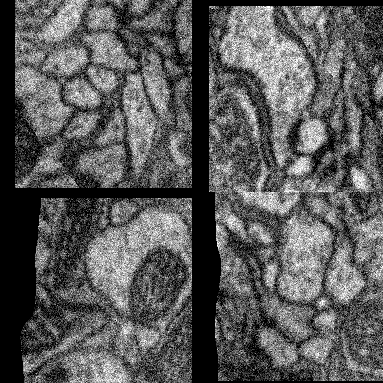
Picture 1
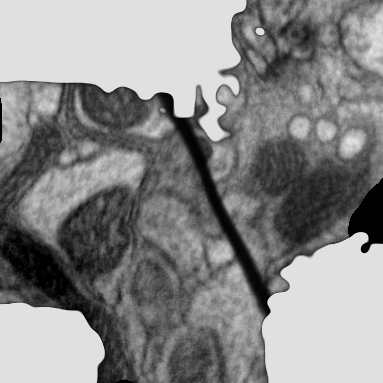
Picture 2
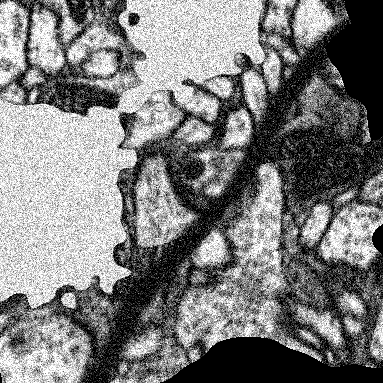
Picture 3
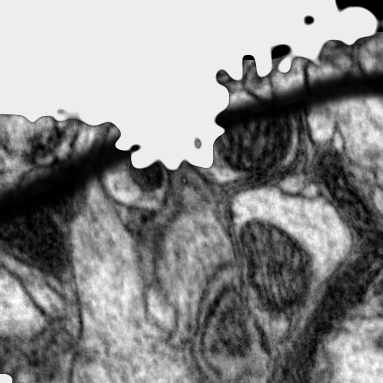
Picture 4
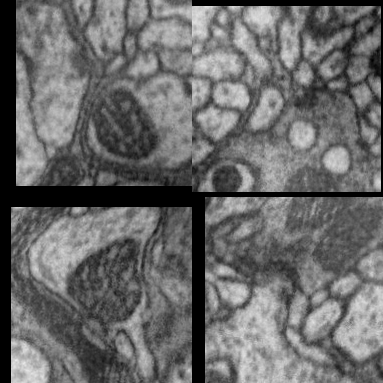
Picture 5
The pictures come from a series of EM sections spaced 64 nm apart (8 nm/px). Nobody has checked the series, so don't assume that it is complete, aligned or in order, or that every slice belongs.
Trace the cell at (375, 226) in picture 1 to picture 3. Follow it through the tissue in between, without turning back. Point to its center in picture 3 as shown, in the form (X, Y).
(97, 37)

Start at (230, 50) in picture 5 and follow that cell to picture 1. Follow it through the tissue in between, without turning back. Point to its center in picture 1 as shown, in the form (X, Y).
(107, 49)

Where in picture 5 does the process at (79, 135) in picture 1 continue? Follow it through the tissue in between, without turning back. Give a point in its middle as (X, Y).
(199, 150)

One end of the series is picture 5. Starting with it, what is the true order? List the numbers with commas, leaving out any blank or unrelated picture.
5, 2, 4, 3, 1

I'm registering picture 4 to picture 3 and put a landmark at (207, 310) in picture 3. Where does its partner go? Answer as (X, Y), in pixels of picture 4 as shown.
(161, 382)

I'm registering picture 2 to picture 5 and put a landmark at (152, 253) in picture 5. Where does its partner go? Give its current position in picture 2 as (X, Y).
(139, 204)

